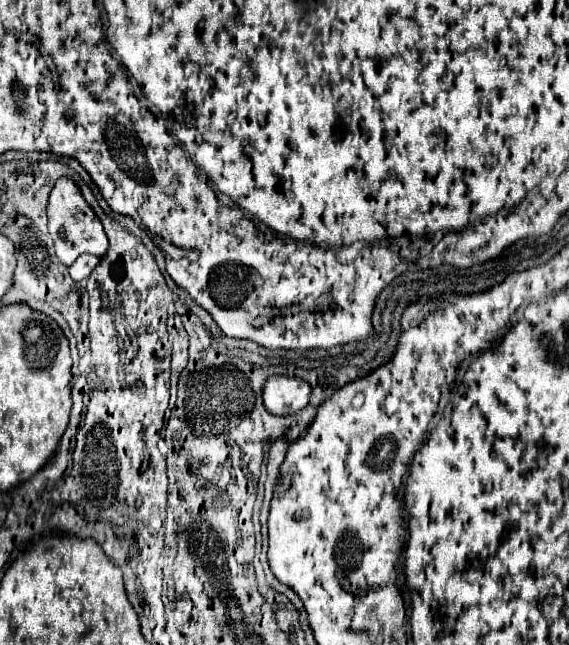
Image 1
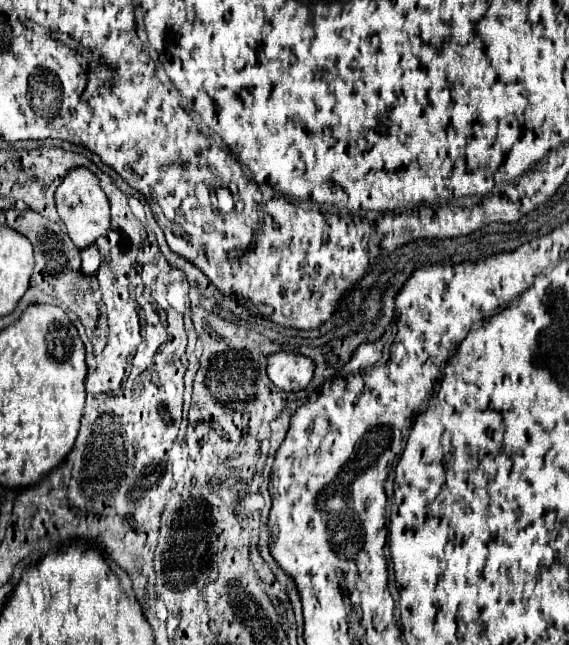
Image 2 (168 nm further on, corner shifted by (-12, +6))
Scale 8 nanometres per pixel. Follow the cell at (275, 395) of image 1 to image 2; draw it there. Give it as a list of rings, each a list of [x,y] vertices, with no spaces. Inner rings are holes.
[[[276,352],[268,356],[268,376],[278,388],[290,388],[298,384],[306,388],[314,376],[314,362],[302,354]]]

